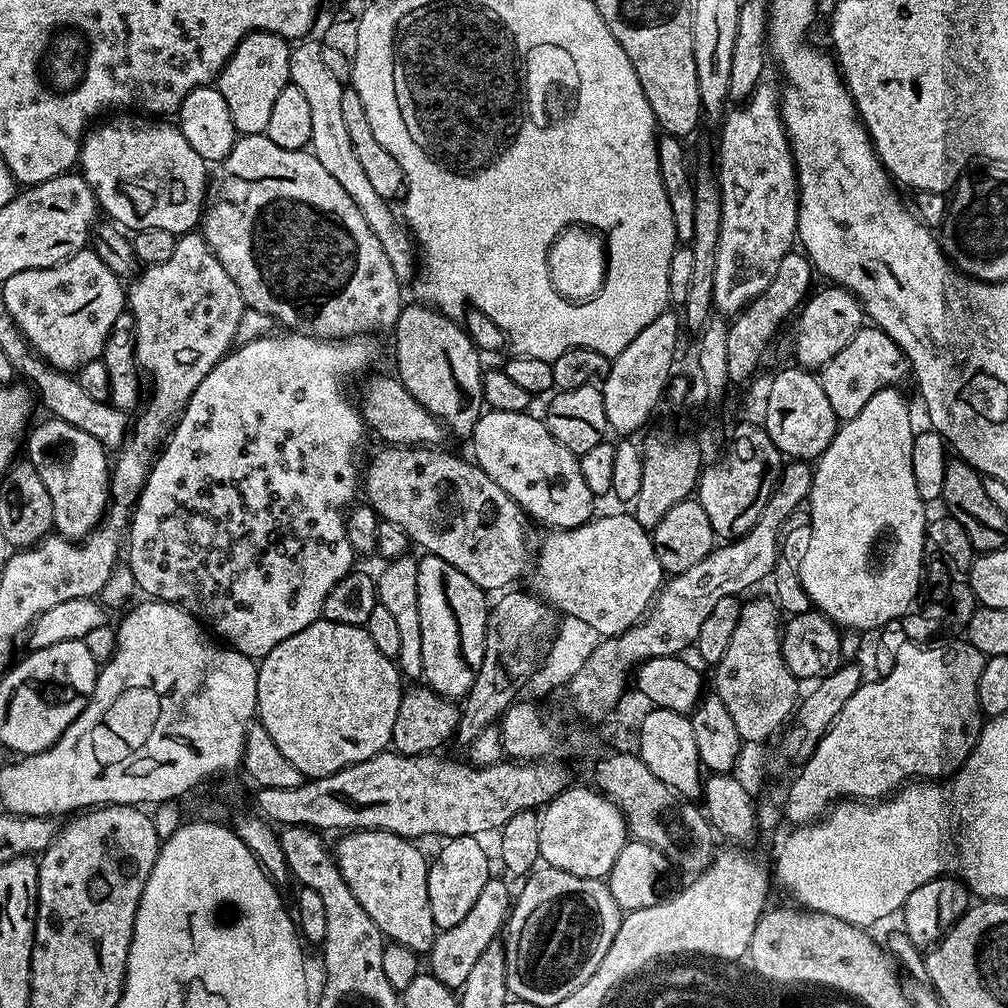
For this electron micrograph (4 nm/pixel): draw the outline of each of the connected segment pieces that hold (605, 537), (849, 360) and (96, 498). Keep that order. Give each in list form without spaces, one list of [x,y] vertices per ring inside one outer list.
[[[635,515],[599,516],[577,528],[549,531],[540,548],[538,544],[538,559],[535,561],[530,581],[532,580],[536,587],[532,588],[540,600],[547,602],[552,608],[558,608],[564,616],[582,618],[587,625],[598,630],[601,638],[607,638],[629,632],[644,619],[652,601],[660,594],[666,573],[658,562],[649,529],[641,526]]]
[[[865,326],[860,333],[830,362],[819,369],[820,385],[826,390],[826,398],[830,398],[830,406],[834,406],[837,421],[843,422],[854,418],[878,394],[878,390],[899,385],[900,379],[909,375],[910,365],[904,358],[904,351],[890,339],[881,328]]]
[[[47,419],[41,424],[31,425],[26,436],[26,459],[38,470],[46,490],[50,490],[55,531],[68,540],[79,542],[100,527],[100,521],[108,511],[110,456],[104,444],[94,438],[94,434],[88,434],[86,430],[80,430],[78,426],[65,420]]]

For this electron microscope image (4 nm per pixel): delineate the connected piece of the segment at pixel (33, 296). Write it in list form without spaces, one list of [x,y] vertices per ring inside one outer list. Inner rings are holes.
[[[92,250],[74,254],[58,266],[22,270],[22,274],[14,274],[14,278],[2,281],[2,294],[6,298],[6,310],[10,310],[10,318],[14,318],[18,330],[22,330],[28,339],[28,345],[47,364],[61,370],[78,370],[86,362],[101,359],[104,343],[114,322],[126,312],[126,288],[121,277],[112,273],[110,266],[106,266],[106,262],[102,262],[102,258]]]

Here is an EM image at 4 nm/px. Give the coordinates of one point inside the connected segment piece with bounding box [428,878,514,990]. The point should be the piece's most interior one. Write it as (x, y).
(453, 954)

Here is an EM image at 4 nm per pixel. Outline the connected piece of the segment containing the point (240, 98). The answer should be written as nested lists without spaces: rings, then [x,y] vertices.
[[[251,32],[238,42],[232,57],[224,63],[218,77],[218,87],[226,106],[230,106],[230,118],[240,136],[258,136],[267,133],[270,114],[278,94],[289,84],[290,44],[273,32]]]

